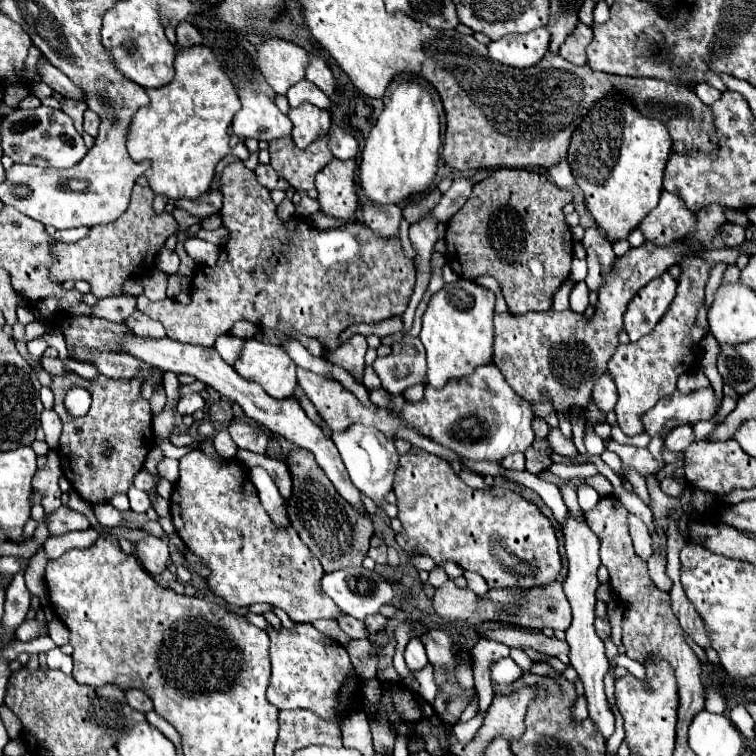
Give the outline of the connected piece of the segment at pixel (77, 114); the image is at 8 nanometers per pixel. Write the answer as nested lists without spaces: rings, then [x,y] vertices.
[[[63,100],[61,102],[61,110],[73,118],[73,124],[77,128],[77,132],[83,132],[83,112],[87,110],[87,106],[83,106],[83,102],[71,102],[71,100]]]

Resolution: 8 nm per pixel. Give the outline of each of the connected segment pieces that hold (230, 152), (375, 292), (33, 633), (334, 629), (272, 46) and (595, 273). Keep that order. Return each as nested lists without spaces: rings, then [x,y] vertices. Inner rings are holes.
[[[191,46],[185,50],[179,50],[175,58],[175,80],[169,82],[163,88],[149,88],[149,104],[137,110],[133,116],[129,130],[127,130],[127,152],[133,160],[149,160],[151,166],[143,174],[149,180],[149,188],[155,194],[163,194],[171,200],[179,198],[199,198],[203,192],[209,190],[215,166],[225,156],[235,156],[235,150],[229,146],[229,126],[235,116],[235,112],[241,108],[241,102],[237,98],[237,92],[227,78],[227,74],[217,64],[213,52],[205,46]]]
[[[241,160],[237,162],[231,162],[225,166],[221,178],[219,178],[219,192],[223,194],[223,208],[221,208],[221,218],[223,218],[223,226],[229,230],[229,240],[223,244],[223,250],[219,254],[219,260],[213,268],[207,268],[207,270],[201,270],[197,272],[197,280],[193,276],[193,286],[191,286],[191,302],[187,306],[182,306],[176,299],[165,298],[159,300],[159,302],[151,302],[147,300],[143,294],[137,296],[137,308],[147,314],[149,318],[153,320],[159,320],[165,330],[167,330],[167,336],[177,340],[177,342],[187,342],[187,344],[203,344],[203,346],[213,346],[217,336],[221,334],[229,334],[229,330],[233,328],[233,324],[237,320],[249,320],[253,322],[255,326],[263,326],[263,328],[273,328],[273,330],[279,330],[279,332],[301,332],[305,336],[311,336],[315,340],[321,342],[321,346],[325,348],[325,354],[333,352],[339,348],[339,336],[345,328],[349,328],[351,324],[359,324],[359,322],[365,322],[365,324],[375,324],[375,322],[381,322],[381,320],[387,320],[391,316],[399,316],[405,312],[407,304],[409,304],[409,298],[413,294],[413,286],[415,286],[415,268],[413,268],[413,260],[405,256],[403,252],[403,244],[401,244],[401,238],[399,234],[393,236],[393,238],[381,238],[377,236],[371,228],[367,227],[363,223],[354,223],[343,226],[343,228],[331,228],[331,230],[317,230],[313,228],[311,224],[307,224],[303,218],[301,218],[301,224],[297,224],[295,220],[281,220],[277,216],[277,206],[275,202],[271,200],[271,194],[267,188],[263,188],[257,178],[255,178],[255,172],[249,170]]]
[[[36,619],[25,620],[15,631],[15,636],[22,642],[47,635],[48,631]]]
[[[317,620],[317,622],[313,622],[313,626],[319,630],[319,632],[323,632],[323,634],[327,634],[329,638],[333,638],[335,642],[339,642],[339,644],[347,644],[351,638],[341,630],[341,626],[335,622],[335,620]]]
[[[265,38],[257,48],[257,66],[261,74],[265,76],[267,84],[277,94],[287,94],[287,90],[305,78],[305,66],[307,66],[307,50],[297,46],[295,42],[283,40],[283,38]]]
[[[587,228],[581,244],[587,250],[587,264],[589,264],[585,284],[589,286],[589,290],[597,292],[599,286],[605,282],[607,274],[611,272],[617,256],[613,252],[613,244],[597,228]]]

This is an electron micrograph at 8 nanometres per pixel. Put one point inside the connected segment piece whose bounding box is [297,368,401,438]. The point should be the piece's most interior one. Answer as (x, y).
(339, 408)

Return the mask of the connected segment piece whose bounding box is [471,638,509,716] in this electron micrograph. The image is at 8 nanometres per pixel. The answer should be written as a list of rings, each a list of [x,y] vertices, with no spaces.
[[[481,638],[473,648],[471,648],[471,656],[473,656],[473,676],[475,676],[475,688],[479,694],[479,710],[477,716],[487,712],[489,704],[493,702],[493,694],[491,694],[491,684],[489,684],[489,666],[501,658],[509,656],[509,648],[503,644],[497,644],[493,640],[485,640]]]

